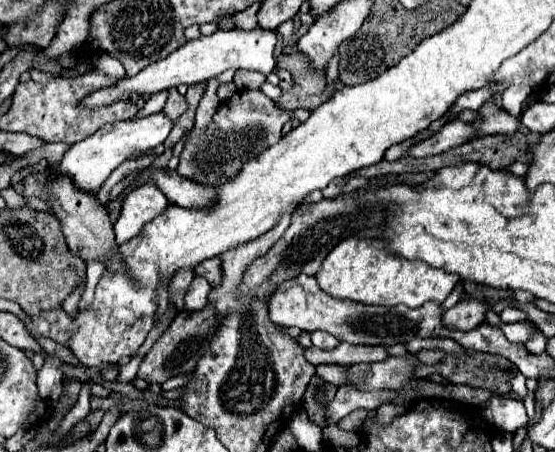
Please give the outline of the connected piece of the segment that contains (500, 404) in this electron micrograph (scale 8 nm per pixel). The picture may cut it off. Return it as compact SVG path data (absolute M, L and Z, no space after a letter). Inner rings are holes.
M492 398L486 404L482 404L482 408L484 408L484 418L500 430L514 434L518 428L528 424L528 414L520 400Z

